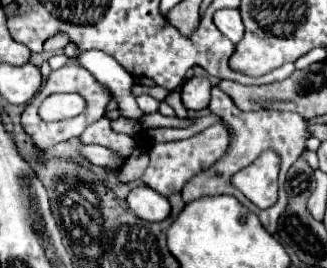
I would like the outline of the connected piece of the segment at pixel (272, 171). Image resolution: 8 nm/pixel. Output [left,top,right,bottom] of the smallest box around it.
[233,152,281,208]

